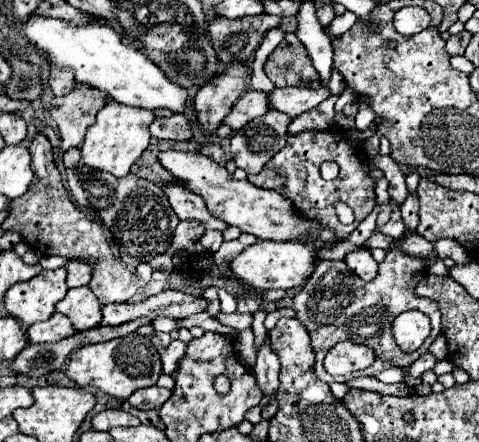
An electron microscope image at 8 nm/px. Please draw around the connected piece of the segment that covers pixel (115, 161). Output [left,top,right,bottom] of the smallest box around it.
[82,99,154,177]

